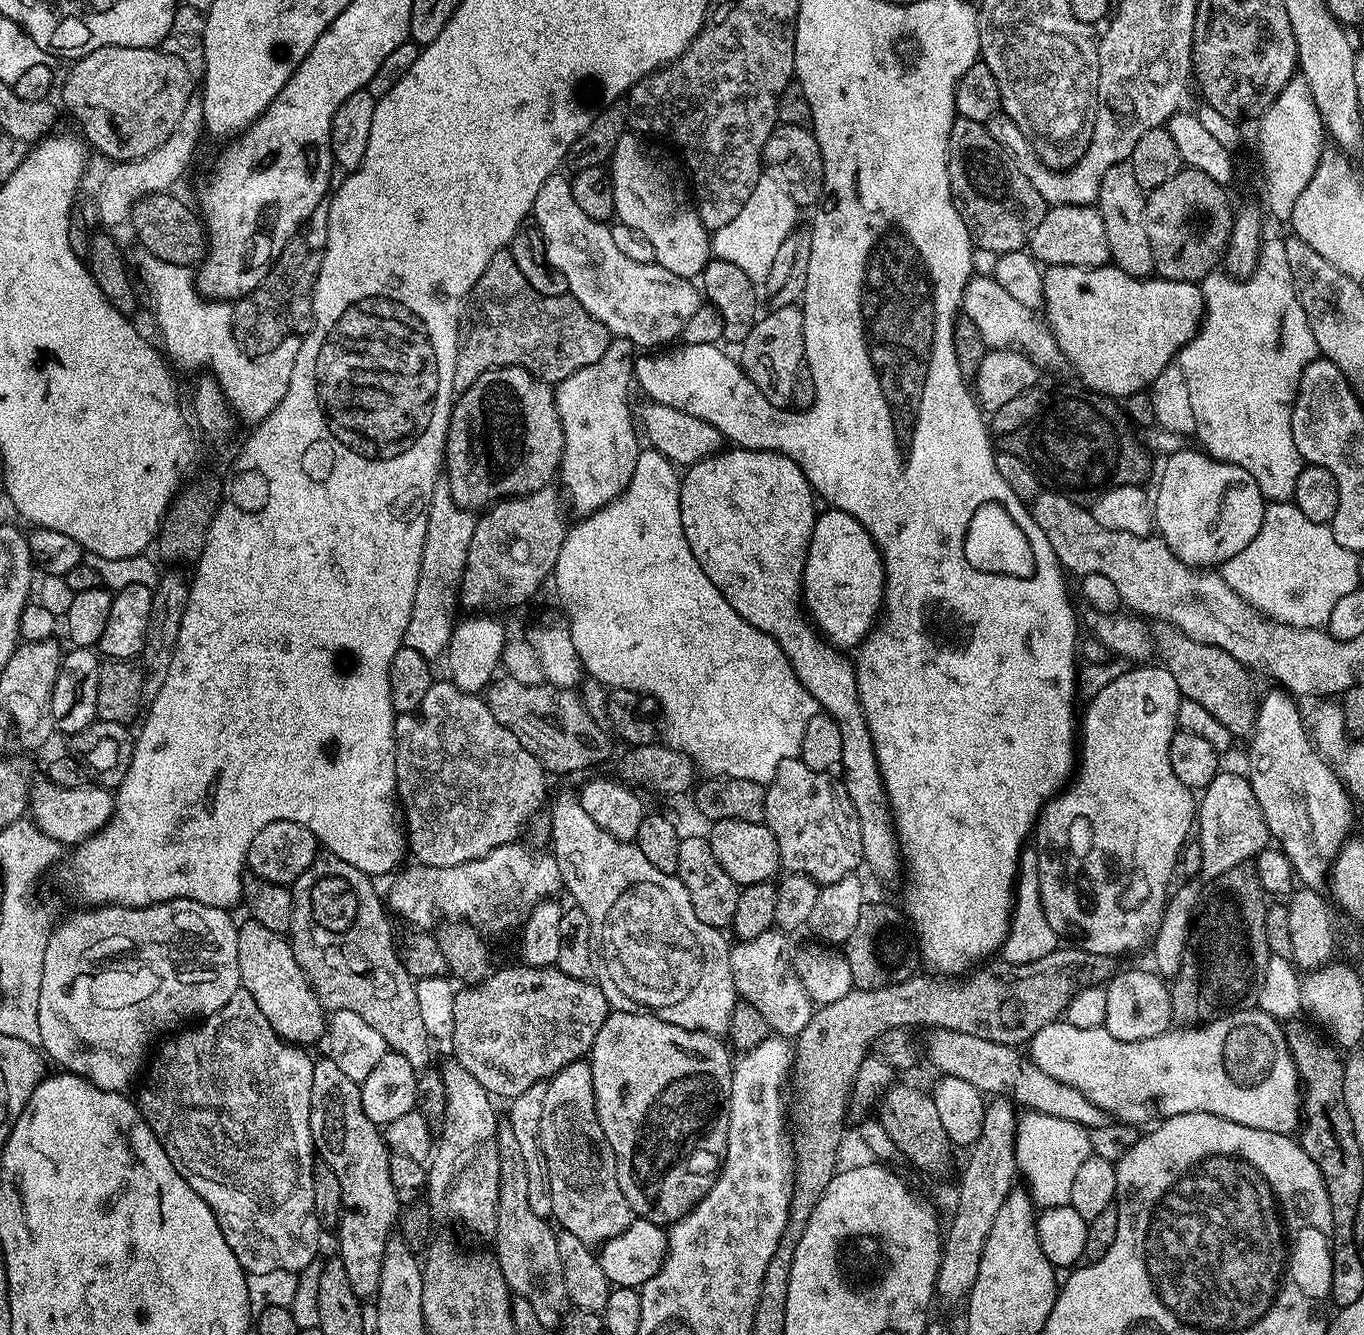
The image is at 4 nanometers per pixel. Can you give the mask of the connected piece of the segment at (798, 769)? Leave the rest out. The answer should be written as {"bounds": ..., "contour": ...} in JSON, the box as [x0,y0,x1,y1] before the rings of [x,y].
{"bounds":[764,758,864,886],"contour":[[[797,758],[782,762],[764,790],[764,823],[774,834],[774,842],[778,842],[781,865],[788,872],[809,876],[821,886],[853,875],[856,867],[861,867],[864,858],[858,810],[854,810],[854,802],[850,802],[850,794],[846,794],[843,783],[834,777],[827,772],[810,770],[810,766]]]}

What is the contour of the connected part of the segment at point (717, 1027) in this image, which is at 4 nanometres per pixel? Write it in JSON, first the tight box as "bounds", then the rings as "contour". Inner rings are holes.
{"bounds":[651,914,738,1037],"contour":[[[698,914],[692,916],[692,928],[700,934],[702,940],[702,950],[706,952],[706,966],[702,970],[702,982],[696,984],[696,988],[692,990],[692,996],[684,1000],[682,1012],[674,1012],[674,1010],[662,1010],[658,1014],[658,1006],[652,1006],[651,1015],[662,1018],[666,1022],[670,1022],[674,1026],[682,1026],[690,1028],[694,1032],[708,1032],[712,1036],[723,1037],[730,1026],[730,1018],[732,1011],[738,1003],[736,987],[734,986],[734,974],[730,970],[730,940],[724,937],[725,933],[719,928],[711,928],[706,926],[706,922],[698,919]]]}

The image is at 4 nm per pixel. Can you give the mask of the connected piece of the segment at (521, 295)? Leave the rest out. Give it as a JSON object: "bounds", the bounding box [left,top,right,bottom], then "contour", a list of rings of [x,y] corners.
{"bounds":[452,250,610,394],"contour":[[[505,250],[490,258],[490,266],[482,270],[482,278],[474,282],[468,295],[462,313],[452,391],[456,394],[464,392],[482,374],[502,366],[525,368],[539,380],[546,380],[555,386],[578,370],[599,365],[599,360],[608,352],[608,340],[610,341],[610,333],[571,294],[548,296],[534,290],[534,286],[530,286],[518,268],[518,262],[514,262],[511,251]]]}

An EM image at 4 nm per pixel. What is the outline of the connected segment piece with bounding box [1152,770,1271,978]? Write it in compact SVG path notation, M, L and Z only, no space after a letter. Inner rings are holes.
M1217 772L1214 779L1201 793L1197 805L1196 840L1202 846L1202 866L1195 879L1187 879L1182 886L1173 889L1164 908L1159 930L1152 939L1154 950L1155 971L1165 977L1176 976L1181 968L1182 954L1185 952L1185 942L1188 940L1188 929L1195 916L1195 911L1203 897L1203 885L1214 878L1221 877L1234 868L1245 865L1267 843L1271 833L1265 825L1261 806L1254 795L1247 777L1243 773Z

